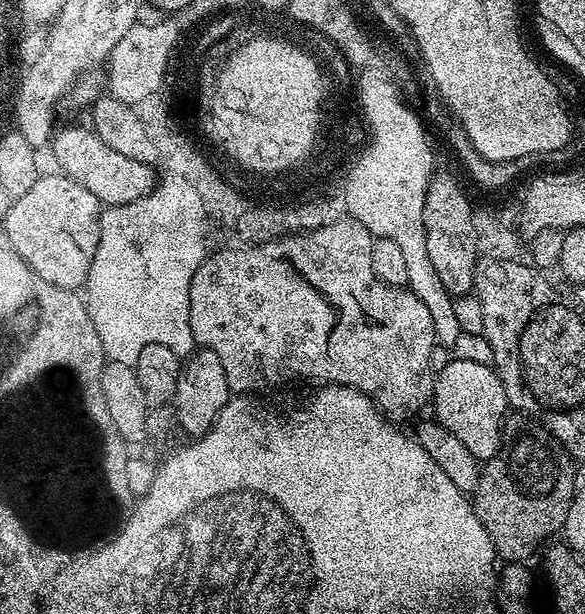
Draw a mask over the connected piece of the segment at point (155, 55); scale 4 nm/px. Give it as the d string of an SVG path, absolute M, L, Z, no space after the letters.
M164 19L157 25L137 23L119 40L106 62L108 69L107 92L116 100L135 107L140 100L154 96L158 91L158 82L169 72L168 60L177 52L176 40L180 37L180 29L175 20Z

